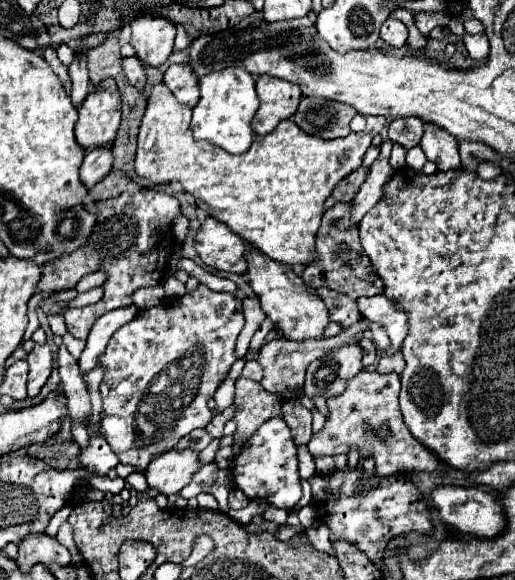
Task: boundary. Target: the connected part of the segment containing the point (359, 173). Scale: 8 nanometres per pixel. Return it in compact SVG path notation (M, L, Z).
M361 166L361 168L353 170L351 174L347 174L347 176L337 184L337 188L333 190L333 194L331 194L329 200L325 202L325 206L331 208L331 206L337 204L337 202L351 202L351 200L355 198L355 194L357 194L359 186L363 184L365 176L367 176L367 168L365 168L365 166Z

